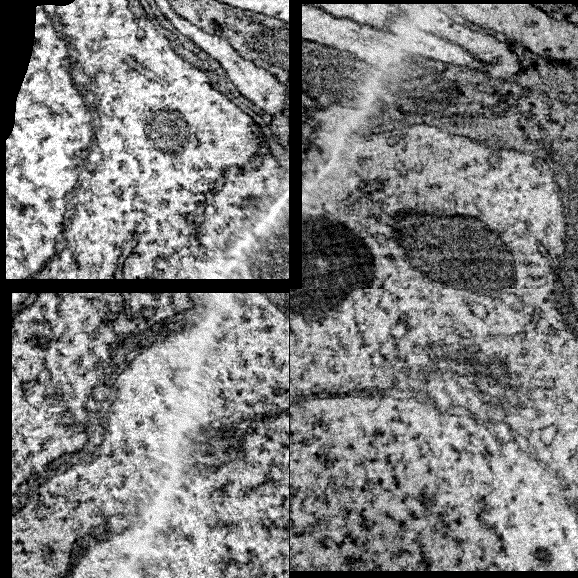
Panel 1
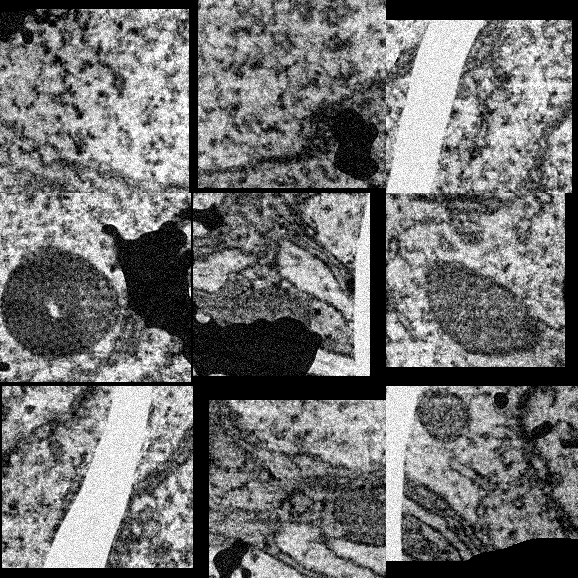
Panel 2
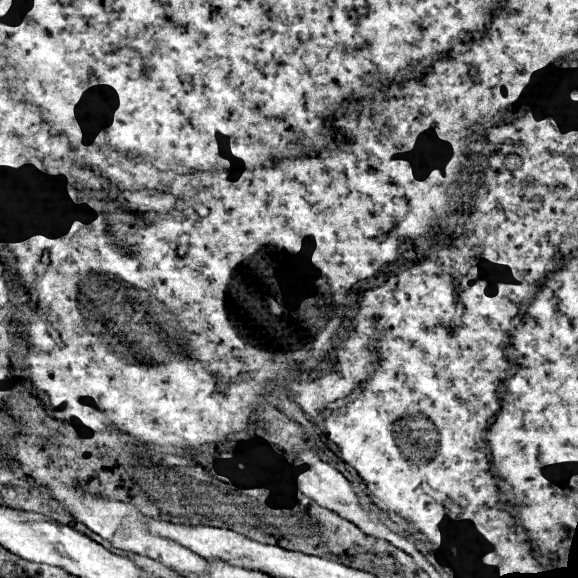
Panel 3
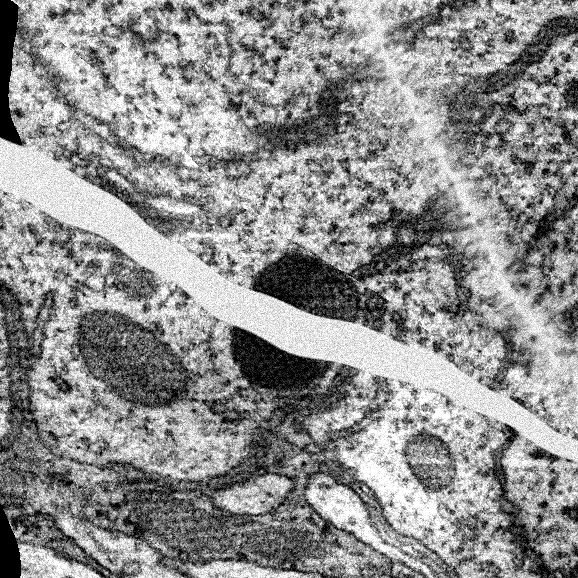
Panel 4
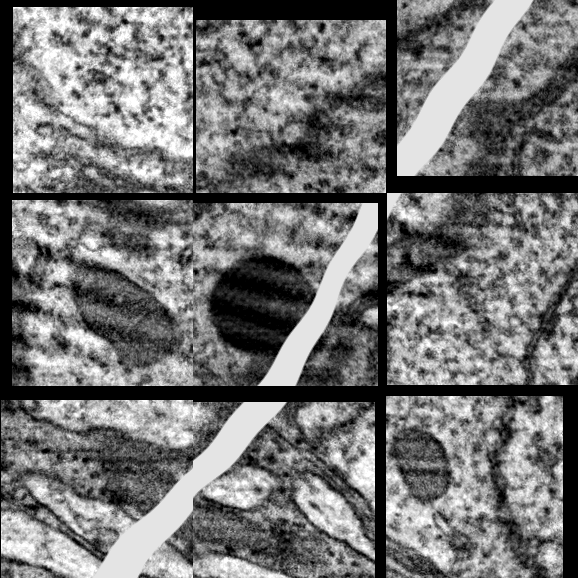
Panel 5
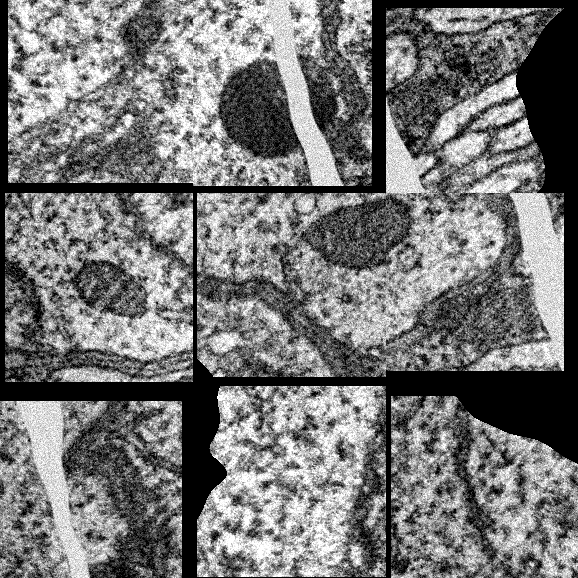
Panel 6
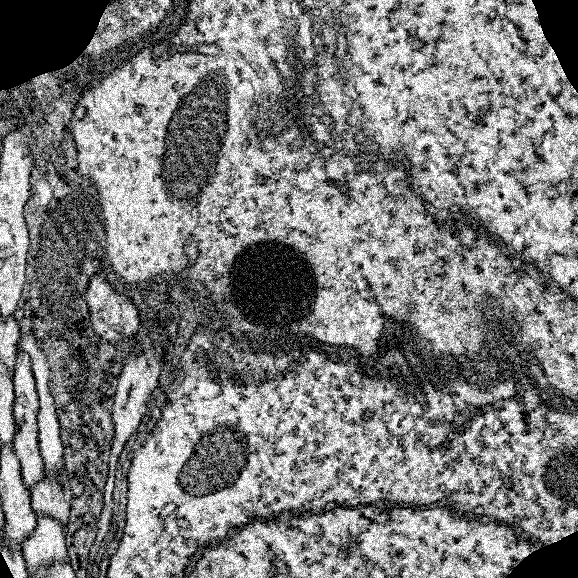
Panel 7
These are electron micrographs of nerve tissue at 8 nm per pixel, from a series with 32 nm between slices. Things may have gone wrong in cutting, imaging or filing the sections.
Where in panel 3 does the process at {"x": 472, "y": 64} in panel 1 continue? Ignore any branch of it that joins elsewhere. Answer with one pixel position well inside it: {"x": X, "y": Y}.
{"x": 215, "y": 544}

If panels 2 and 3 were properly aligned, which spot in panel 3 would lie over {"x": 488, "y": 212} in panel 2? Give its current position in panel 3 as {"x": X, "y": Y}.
{"x": 145, "y": 225}

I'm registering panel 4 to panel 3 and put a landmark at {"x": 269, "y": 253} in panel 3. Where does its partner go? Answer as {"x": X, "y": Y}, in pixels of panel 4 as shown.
{"x": 292, "y": 260}

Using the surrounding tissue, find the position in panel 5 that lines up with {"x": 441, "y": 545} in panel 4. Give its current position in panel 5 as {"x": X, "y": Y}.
{"x": 438, "y": 554}

